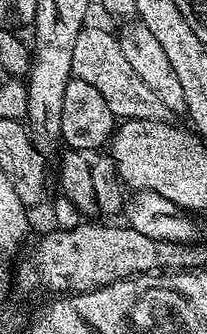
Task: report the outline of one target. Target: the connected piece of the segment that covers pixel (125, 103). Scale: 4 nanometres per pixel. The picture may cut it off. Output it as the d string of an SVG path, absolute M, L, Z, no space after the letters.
M84 27L77 35L77 43L73 43L71 72L101 91L105 103L109 103L109 111L116 119L149 121L164 112L159 96L141 80L141 75L137 75L133 67L129 67L129 59L125 59L125 51L121 51L119 46L119 37L107 29Z

